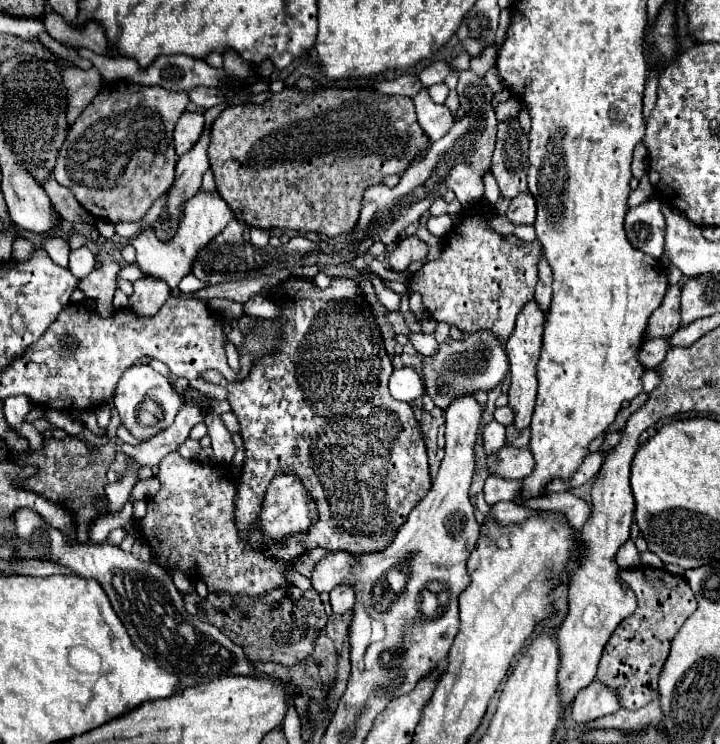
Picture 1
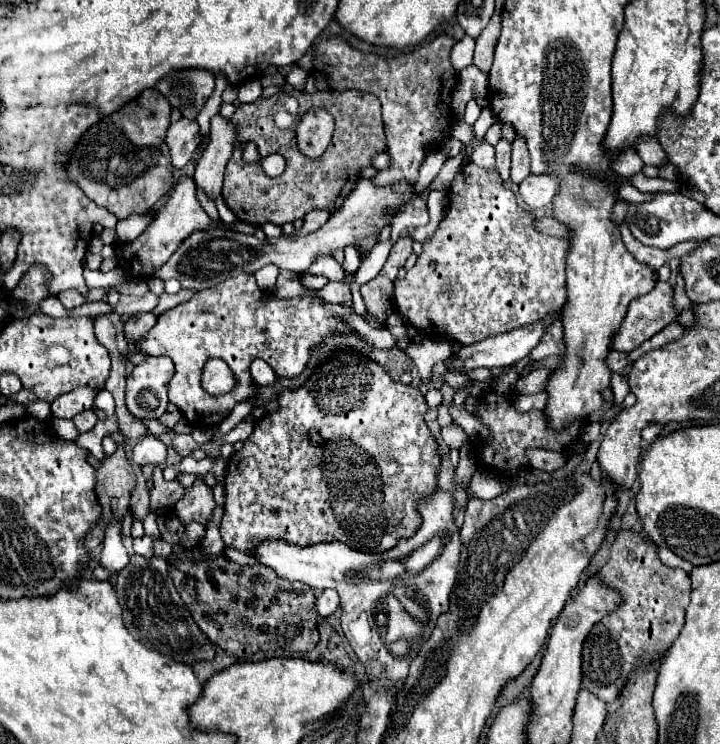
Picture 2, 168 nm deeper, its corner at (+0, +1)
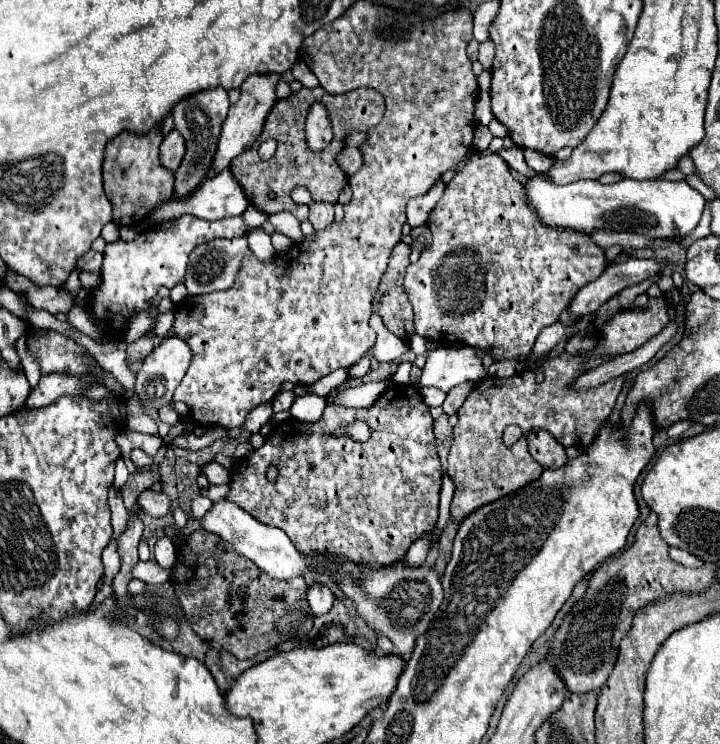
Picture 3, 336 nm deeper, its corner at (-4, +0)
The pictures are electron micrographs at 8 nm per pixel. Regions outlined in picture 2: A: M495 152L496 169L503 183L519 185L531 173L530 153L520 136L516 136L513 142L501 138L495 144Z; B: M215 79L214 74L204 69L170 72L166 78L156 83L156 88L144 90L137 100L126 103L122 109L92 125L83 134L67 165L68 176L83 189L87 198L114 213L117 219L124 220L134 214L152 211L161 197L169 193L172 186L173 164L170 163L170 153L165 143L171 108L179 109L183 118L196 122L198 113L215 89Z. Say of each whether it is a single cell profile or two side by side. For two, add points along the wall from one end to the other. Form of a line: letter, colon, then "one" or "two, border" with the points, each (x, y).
A: two, border (512, 142), (509, 170), (509, 177), (512, 181)
B: two, border (156, 88), (167, 101), (170, 108)

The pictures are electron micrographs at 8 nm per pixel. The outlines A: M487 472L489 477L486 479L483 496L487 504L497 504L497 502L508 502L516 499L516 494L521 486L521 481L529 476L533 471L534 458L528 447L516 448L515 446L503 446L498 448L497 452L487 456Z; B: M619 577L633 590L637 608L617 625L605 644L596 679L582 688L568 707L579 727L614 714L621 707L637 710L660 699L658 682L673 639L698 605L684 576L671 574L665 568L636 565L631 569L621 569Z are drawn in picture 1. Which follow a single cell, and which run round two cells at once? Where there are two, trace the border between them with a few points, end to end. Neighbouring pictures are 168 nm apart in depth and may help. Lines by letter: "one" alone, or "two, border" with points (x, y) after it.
A: two, border (489, 475), (497, 475), (504, 479), (520, 481)
B: two, border (595, 679), (599, 679), (614, 687), (619, 693), (619, 701), (622, 706)

